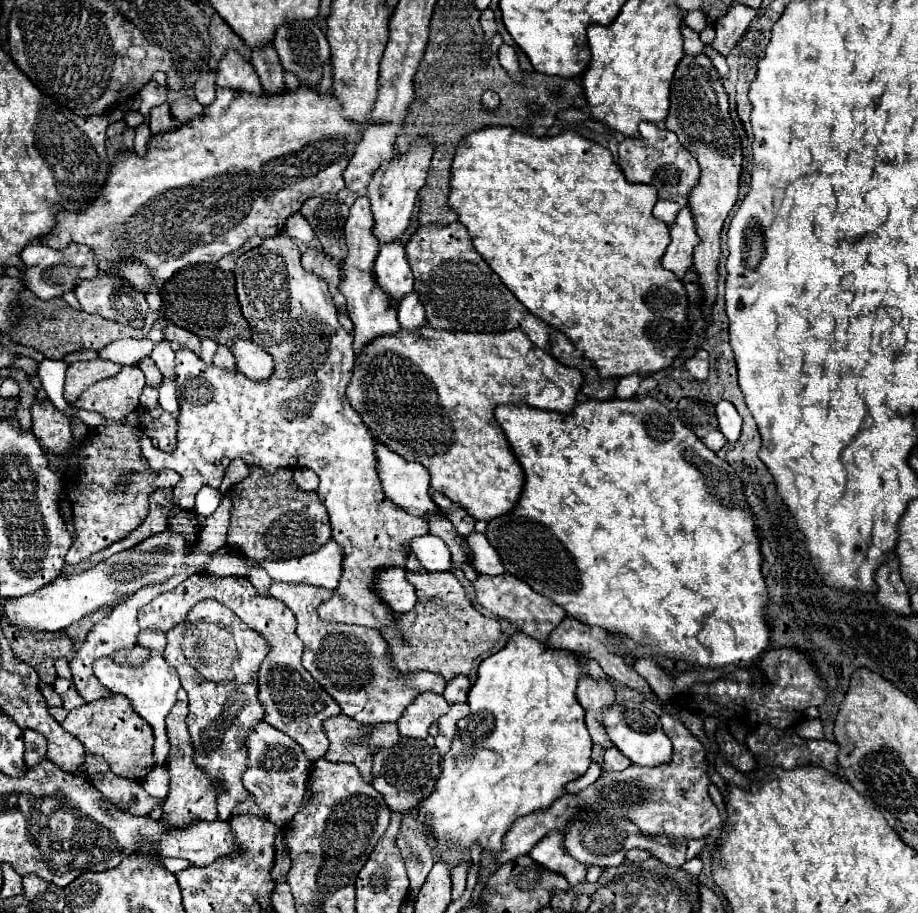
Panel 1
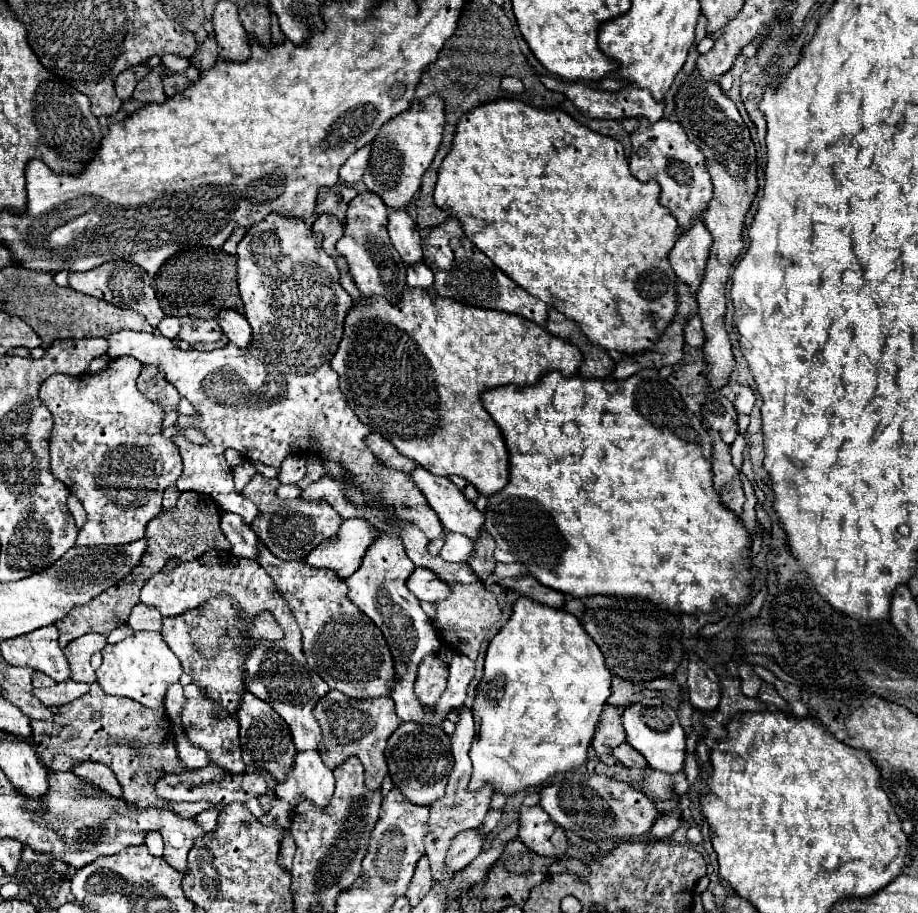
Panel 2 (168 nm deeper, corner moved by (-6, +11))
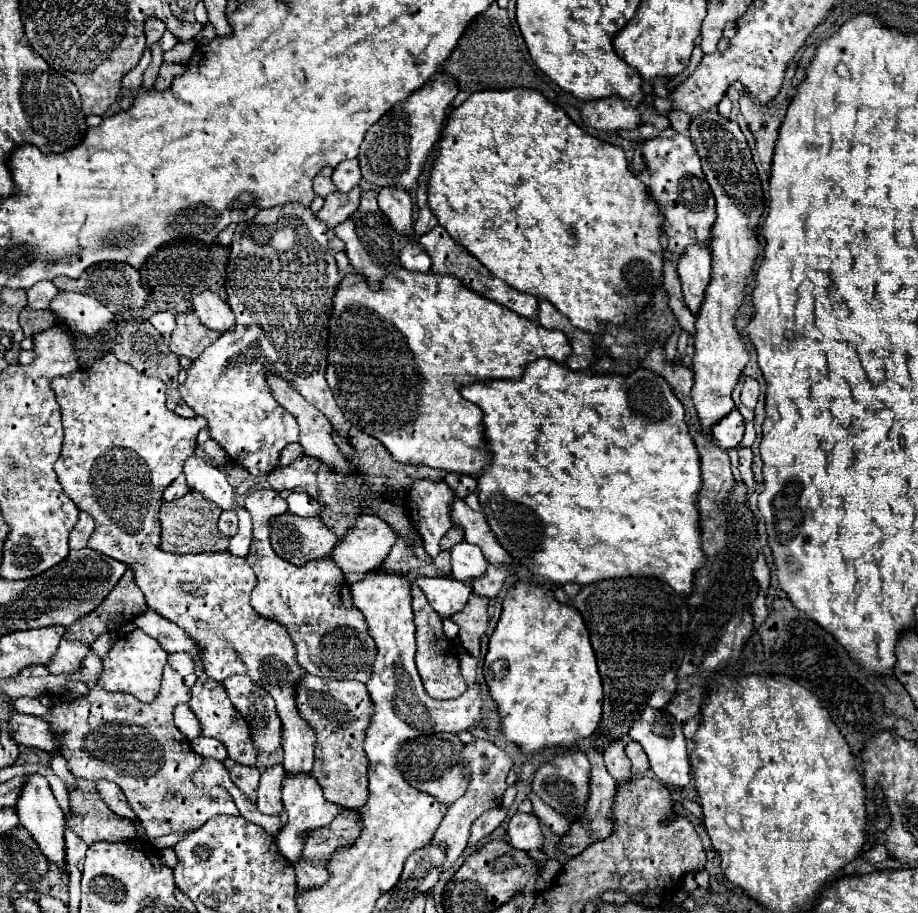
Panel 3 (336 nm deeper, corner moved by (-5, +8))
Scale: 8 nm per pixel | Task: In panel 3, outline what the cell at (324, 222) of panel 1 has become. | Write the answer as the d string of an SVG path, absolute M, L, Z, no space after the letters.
M324 168L316 178L314 178L314 192L318 194L318 196L328 196L328 194L332 194L332 192L336 192L338 188L334 186L334 182L332 182L332 178L330 178L330 168Z

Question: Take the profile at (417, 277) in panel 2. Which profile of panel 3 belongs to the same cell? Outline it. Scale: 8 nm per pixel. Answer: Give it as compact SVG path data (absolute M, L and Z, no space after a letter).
M416 242L404 244L400 252L400 264L410 272L430 272L430 256L426 256L426 252L422 252L422 248L418 248Z

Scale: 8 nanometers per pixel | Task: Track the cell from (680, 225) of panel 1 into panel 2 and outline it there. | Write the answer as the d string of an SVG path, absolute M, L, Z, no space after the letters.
M697 219L689 231L681 233L673 251L669 253L669 263L677 279L689 285L691 295L695 295L695 291L701 285L709 249L711 249L711 235L703 225L703 221Z

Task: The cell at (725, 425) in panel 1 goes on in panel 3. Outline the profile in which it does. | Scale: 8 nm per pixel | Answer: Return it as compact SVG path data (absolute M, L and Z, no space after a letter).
M746 378L744 380L744 386L742 386L742 404L748 408L748 410L754 410L756 408L756 402L758 402L758 394L760 394L760 384L752 378Z

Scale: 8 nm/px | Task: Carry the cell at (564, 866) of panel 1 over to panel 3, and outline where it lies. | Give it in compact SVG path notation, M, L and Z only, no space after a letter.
M516 812L508 822L508 838L510 844L518 850L540 850L544 846L544 834L540 828L540 818L530 812Z

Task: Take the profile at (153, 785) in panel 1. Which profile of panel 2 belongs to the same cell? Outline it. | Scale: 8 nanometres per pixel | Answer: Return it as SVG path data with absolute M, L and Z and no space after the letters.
M179 733L175 737L177 741L177 751L179 751L179 757L183 761L183 765L187 769L199 769L199 767L207 767L211 761L207 757L207 753L203 753L203 749L191 745L191 741L187 741L187 735L185 733Z

